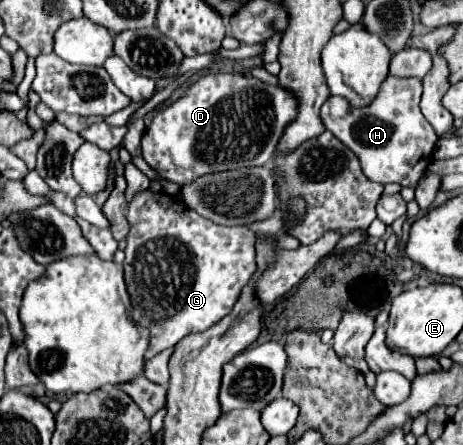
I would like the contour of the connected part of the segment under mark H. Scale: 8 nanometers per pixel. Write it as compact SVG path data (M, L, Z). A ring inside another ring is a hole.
M388 77L382 83L382 89L378 91L378 97L366 105L366 109L350 109L350 103L344 101L344 97L330 97L322 109L320 109L320 119L322 125L334 133L352 153L358 155L358 161L362 165L362 173L370 181L376 183L398 183L402 187L418 187L420 177L426 173L426 167L430 163L432 151L434 151L434 129L426 121L426 117L420 111L420 95L422 95L422 81L420 79L398 79L398 77Z

